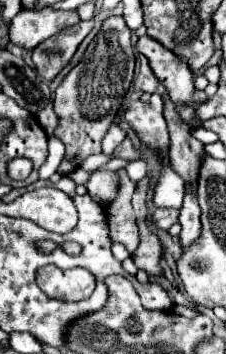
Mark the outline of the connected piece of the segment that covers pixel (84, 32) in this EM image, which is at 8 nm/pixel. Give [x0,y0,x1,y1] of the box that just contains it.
[33,21,93,81]

